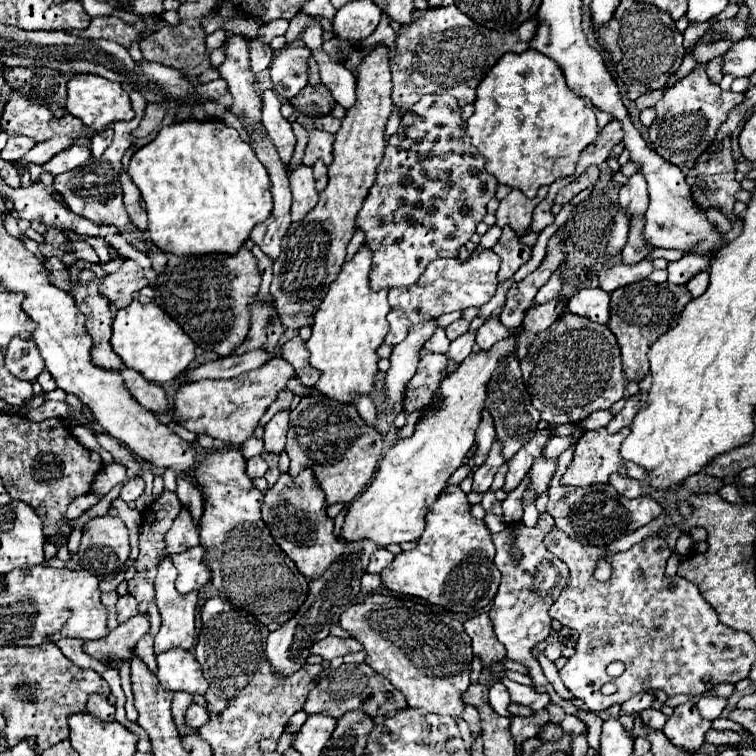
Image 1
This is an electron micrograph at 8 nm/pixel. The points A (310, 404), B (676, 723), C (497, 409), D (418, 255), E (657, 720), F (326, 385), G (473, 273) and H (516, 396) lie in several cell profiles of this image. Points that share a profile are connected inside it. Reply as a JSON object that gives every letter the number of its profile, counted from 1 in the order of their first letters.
{"A":1,"B":2,"C":3,"D":4,"E":5,"F":6,"G":7,"H":3}

